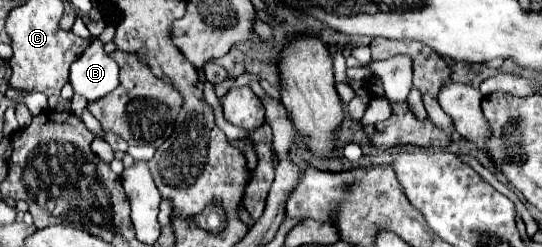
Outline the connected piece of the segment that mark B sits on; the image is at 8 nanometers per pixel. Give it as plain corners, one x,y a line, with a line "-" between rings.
93,39
71,65
69,81
75,93
81,93
89,103
105,97
119,85
119,65
105,53
101,39

